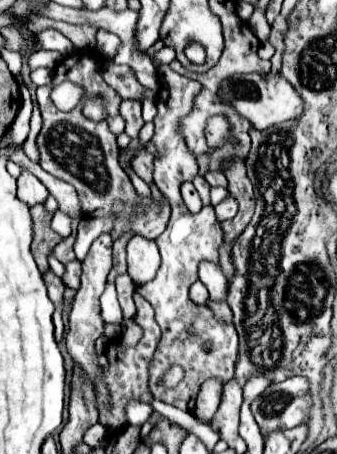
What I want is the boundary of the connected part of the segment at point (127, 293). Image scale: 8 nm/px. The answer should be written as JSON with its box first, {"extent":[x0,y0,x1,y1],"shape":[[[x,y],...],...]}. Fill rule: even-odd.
{"extent":[116,274,136,318],"shape":[[[122,274],[116,278],[116,290],[118,290],[118,300],[124,312],[124,318],[132,318],[136,314],[136,306],[134,306],[134,282],[128,274]]]}

